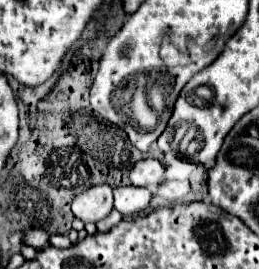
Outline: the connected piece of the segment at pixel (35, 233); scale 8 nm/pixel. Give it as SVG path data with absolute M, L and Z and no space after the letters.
M26 230L24 232L24 242L26 244L30 244L30 246L36 246L36 248L42 248L46 242L48 242L48 236L46 236L46 232L44 230Z

